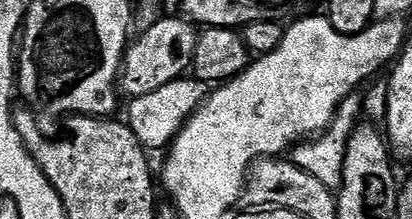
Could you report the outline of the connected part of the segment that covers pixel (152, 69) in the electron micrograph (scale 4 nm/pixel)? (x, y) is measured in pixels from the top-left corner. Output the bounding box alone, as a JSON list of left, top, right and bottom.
[118,18,197,98]

